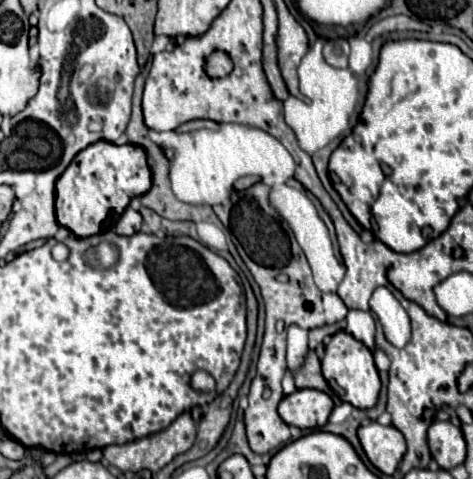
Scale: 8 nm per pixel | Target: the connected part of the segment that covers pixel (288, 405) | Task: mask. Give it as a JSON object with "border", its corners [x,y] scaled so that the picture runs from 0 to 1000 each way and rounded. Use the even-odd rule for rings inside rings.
{"border":[[[638,810],[596,831],[588,848],[588,864],[605,885],[651,898],[651,894],[685,889],[702,852],[706,839],[689,818],[664,810]]]}

